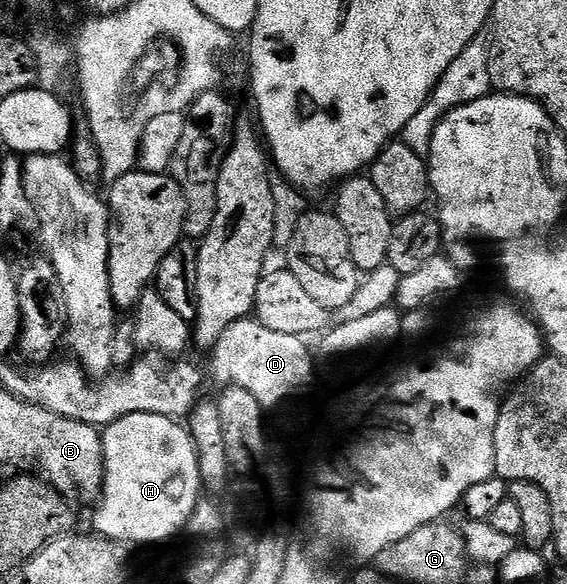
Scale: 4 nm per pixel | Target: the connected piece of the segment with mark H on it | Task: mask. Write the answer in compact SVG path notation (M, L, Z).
M134 413L117 419L113 424L102 430L103 435L103 495L98 502L99 510L95 513L94 532L100 537L107 537L110 541L126 541L132 547L139 545L155 545L158 541L167 541L175 537L183 528L188 528L189 522L194 518L195 505L201 500L201 482L199 479L199 456L195 450L195 444L191 438L190 428L180 423L174 417L157 415L156 413Z

